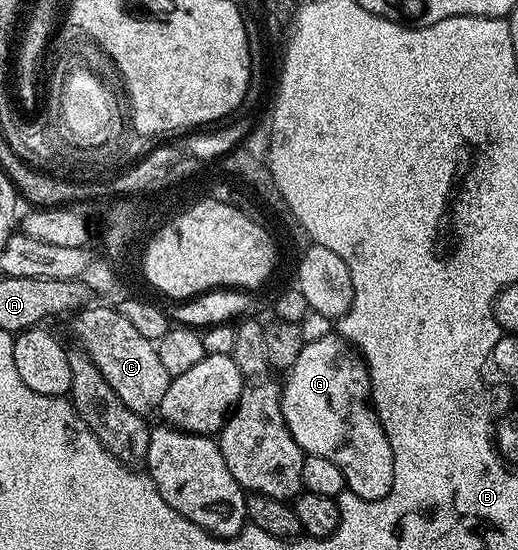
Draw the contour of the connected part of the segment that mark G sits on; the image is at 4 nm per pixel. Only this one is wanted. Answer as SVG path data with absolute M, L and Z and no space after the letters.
M336 332L324 334L313 342L312 339L305 341L287 378L288 383L283 383L280 396L282 416L286 420L286 428L290 428L290 436L294 436L305 455L326 456L326 460L332 461L338 472L342 472L345 487L351 493L362 496L362 500L377 502L386 497L394 484L394 452L372 409L372 381L368 378L368 366L357 354L356 347Z

